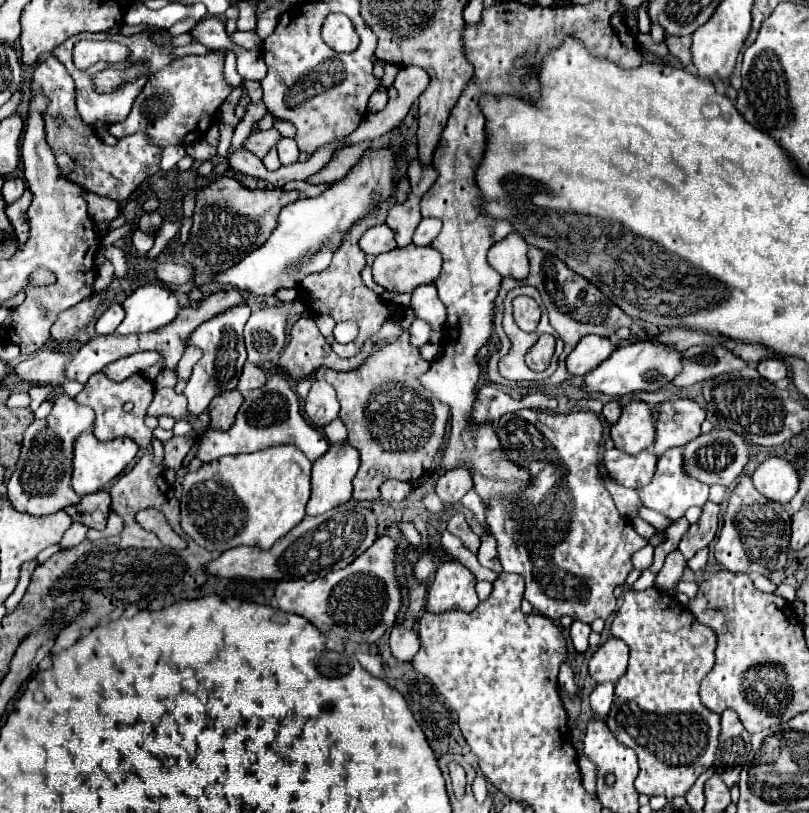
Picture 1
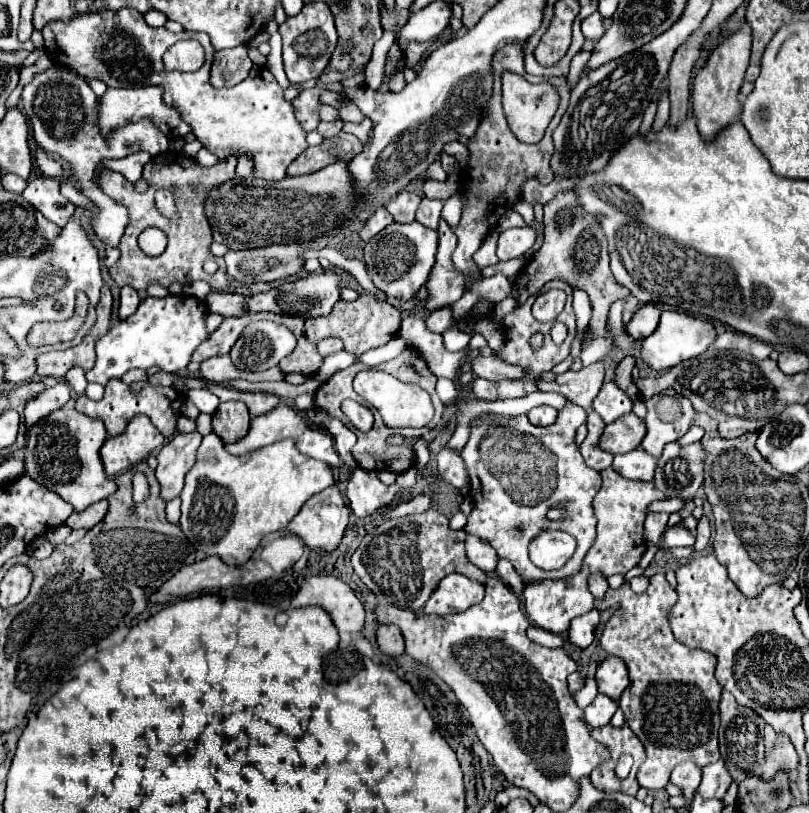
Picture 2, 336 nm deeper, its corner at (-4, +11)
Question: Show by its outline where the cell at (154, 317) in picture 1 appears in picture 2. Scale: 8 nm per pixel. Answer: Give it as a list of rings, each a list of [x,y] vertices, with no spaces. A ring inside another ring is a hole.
[[[168,294],[164,298],[144,298],[132,316],[120,320],[96,342],[96,364],[86,372],[86,380],[104,386],[108,380],[120,378],[130,368],[146,370],[150,366],[160,366],[170,374],[184,372],[196,346],[208,338],[204,330],[206,314],[206,304],[192,296]]]

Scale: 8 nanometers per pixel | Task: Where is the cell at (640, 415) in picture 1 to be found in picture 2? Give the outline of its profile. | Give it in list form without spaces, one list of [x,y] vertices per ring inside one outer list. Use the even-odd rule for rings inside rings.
[[[630,412],[604,428],[604,434],[600,436],[600,448],[610,454],[630,452],[642,444],[644,436],[646,436],[644,420]]]

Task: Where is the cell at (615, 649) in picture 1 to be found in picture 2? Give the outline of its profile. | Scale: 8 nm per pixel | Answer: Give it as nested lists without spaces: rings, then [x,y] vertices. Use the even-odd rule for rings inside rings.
[[[606,656],[596,668],[596,682],[598,692],[618,700],[618,696],[628,686],[628,668],[620,658]]]

